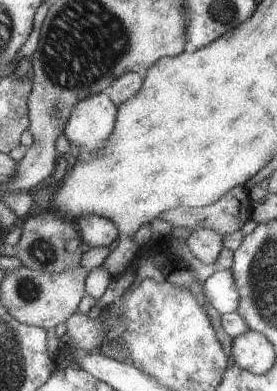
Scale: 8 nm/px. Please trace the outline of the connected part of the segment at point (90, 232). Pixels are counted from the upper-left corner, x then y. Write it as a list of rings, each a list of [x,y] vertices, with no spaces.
[[[97,214],[78,217],[76,221],[80,238],[90,248],[109,246],[118,236],[118,225],[111,218]]]

